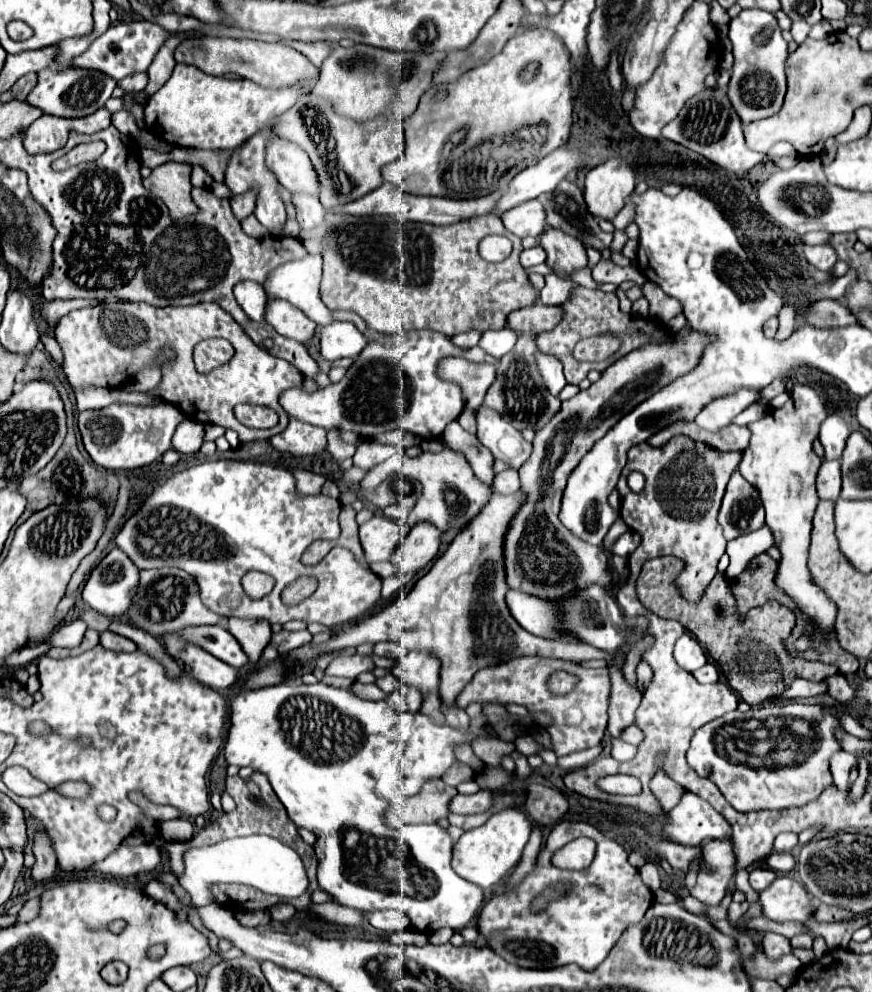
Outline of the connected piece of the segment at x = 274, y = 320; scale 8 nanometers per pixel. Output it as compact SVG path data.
M284 299L270 301L266 305L266 321L284 337L306 343L316 329L316 323L308 319L300 309Z

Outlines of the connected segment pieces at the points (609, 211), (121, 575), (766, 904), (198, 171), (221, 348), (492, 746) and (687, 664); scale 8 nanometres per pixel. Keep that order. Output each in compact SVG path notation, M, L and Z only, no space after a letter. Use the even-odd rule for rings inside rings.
M610 159L586 175L584 199L588 211L602 219L612 219L636 187L632 167L622 159Z
M114 547L90 573L90 579L84 585L82 599L100 615L112 617L112 619L126 619L128 609L132 605L132 599L136 597L140 581L140 569L130 561L130 557L124 555L118 547Z
M776 877L770 887L760 893L762 915L772 921L808 921L812 917L812 899L806 889L790 879Z
M192 165L192 185L194 187L210 187L212 177L206 173L202 165Z
M222 338L207 339L194 348L194 363L198 373L208 373L214 367L227 363L234 355L234 348Z
M486 737L480 743L472 743L472 749L480 761L488 767L502 767L502 759L514 751L514 743L500 737Z
M684 633L684 637L678 639L678 643L674 647L674 659L678 661L680 667L684 667L690 673L708 663L704 649L700 647L700 643L690 633Z

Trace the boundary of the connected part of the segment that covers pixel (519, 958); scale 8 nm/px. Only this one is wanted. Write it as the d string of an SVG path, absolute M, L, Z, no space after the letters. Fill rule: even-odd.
M564 819L552 827L546 845L540 851L540 861L528 875L528 881L524 881L524 885L520 885L512 897L494 895L480 911L476 925L490 949L514 965L548 969L574 963L584 971L594 971L608 957L610 949L628 929L628 925L638 923L652 903L654 895L642 883L638 869L628 863L628 853L622 845L604 837L590 823ZM578 837L590 837L596 841L596 857L592 865L586 871L556 869L550 863L552 853ZM558 881L572 881L574 889L564 899L550 903L542 915L530 915L526 905L544 887Z

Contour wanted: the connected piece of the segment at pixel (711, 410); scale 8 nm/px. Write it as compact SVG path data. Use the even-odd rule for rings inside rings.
M744 389L744 393L736 393L736 397L724 397L724 401L712 401L712 405L704 407L704 411L696 417L696 425L700 425L710 433L716 433L724 429L742 409L756 403L756 399L758 391Z

